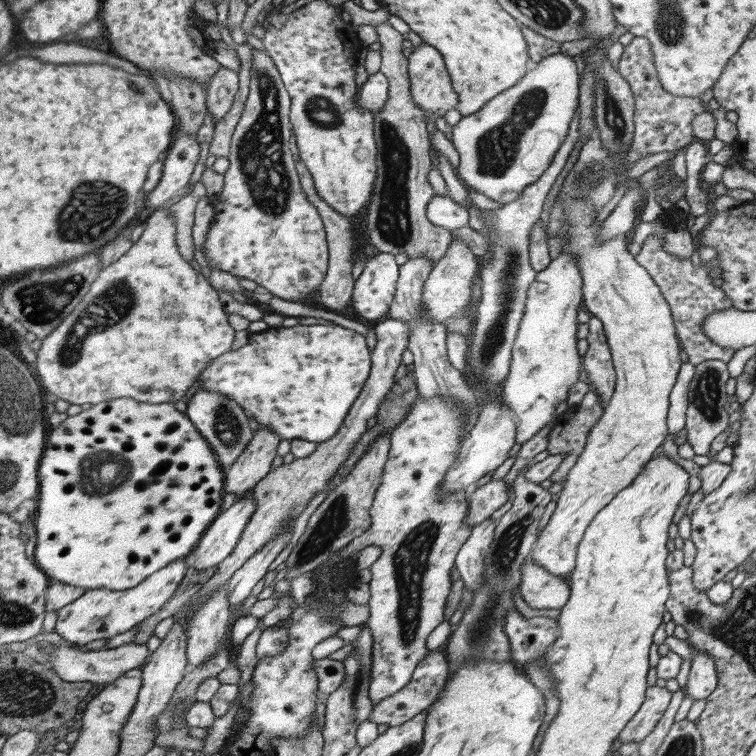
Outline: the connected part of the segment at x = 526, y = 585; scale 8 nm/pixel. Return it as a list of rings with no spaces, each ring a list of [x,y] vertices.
[[[532,558],[524,561],[521,571],[519,591],[530,608],[558,610],[568,602],[571,590],[566,578],[550,574]]]

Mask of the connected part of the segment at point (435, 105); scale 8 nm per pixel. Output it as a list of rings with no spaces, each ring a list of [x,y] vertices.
[[[423,42],[419,47],[413,47],[413,51],[407,61],[412,100],[427,115],[433,114],[442,118],[448,110],[456,108],[459,96],[453,89],[451,76],[447,71],[443,56],[436,48]]]

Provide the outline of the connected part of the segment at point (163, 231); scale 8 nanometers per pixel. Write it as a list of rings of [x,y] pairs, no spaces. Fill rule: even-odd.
[[[162,208],[156,210],[144,225],[146,229],[138,242],[132,244],[130,250],[118,261],[99,272],[99,276],[91,284],[88,292],[85,293],[76,308],[43,338],[42,348],[36,354],[36,370],[39,372],[42,387],[47,388],[54,399],[62,398],[70,404],[80,405],[94,405],[122,397],[130,397],[143,403],[175,403],[184,398],[185,392],[194,384],[200,371],[209,365],[211,360],[217,359],[218,356],[222,356],[231,350],[236,331],[228,323],[226,311],[216,289],[207,282],[202,273],[196,272],[190,263],[184,261],[178,247],[176,247],[176,221],[174,221],[174,215],[170,213],[170,208],[168,210],[162,210]]]

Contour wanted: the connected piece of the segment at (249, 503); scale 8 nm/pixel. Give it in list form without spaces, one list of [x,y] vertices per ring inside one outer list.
[[[247,492],[238,497],[224,513],[218,514],[189,556],[192,568],[208,570],[230,556],[256,505],[253,494]]]

